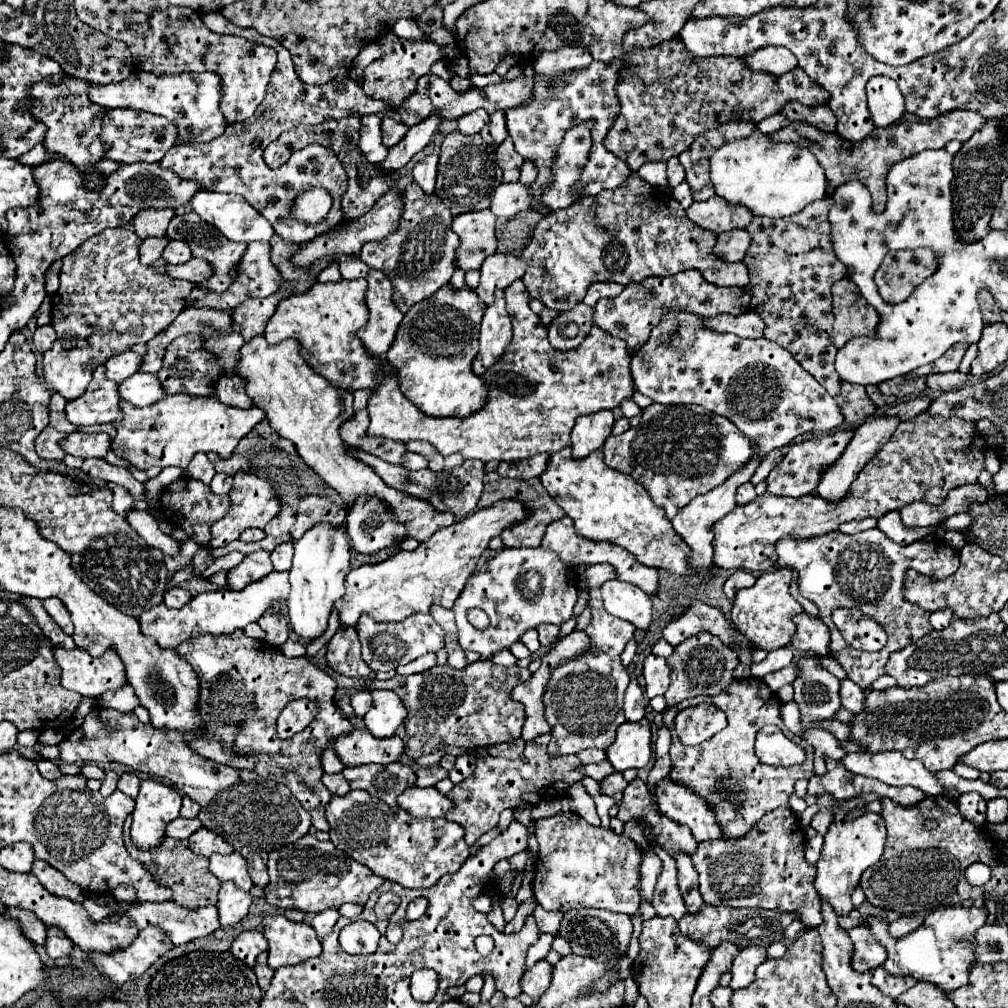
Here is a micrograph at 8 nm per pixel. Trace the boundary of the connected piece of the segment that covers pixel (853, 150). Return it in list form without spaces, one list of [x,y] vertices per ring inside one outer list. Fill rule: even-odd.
[[[953,110],[945,112],[945,116],[937,116],[933,120],[921,120],[919,116],[913,116],[911,112],[905,112],[897,124],[889,124],[889,128],[875,128],[865,140],[851,142],[841,138],[837,132],[823,132],[807,122],[791,122],[789,126],[769,134],[773,144],[779,142],[795,142],[805,148],[809,148],[817,162],[823,166],[827,176],[827,194],[831,194],[837,186],[841,186],[847,180],[861,180],[873,198],[873,212],[883,212],[887,204],[887,190],[885,190],[885,174],[889,166],[901,158],[913,156],[917,152],[929,150],[929,148],[943,148],[949,140],[965,142],[969,140],[987,120],[979,112],[969,110]]]

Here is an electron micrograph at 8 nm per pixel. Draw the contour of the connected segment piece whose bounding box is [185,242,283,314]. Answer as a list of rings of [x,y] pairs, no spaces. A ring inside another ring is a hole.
[[[253,242],[247,246],[245,256],[241,258],[241,264],[237,266],[237,280],[233,280],[233,284],[229,284],[229,288],[221,294],[217,294],[211,288],[193,288],[191,296],[185,298],[185,306],[207,306],[207,308],[215,308],[215,310],[223,310],[227,314],[233,314],[233,310],[245,302],[245,300],[255,300],[255,298],[267,298],[273,292],[277,292],[277,288],[281,286],[281,272],[277,270],[277,266],[269,260],[269,244],[259,244]]]

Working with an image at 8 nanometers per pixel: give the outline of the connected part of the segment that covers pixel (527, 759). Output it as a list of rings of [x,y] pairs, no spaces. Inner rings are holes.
[[[549,734],[537,736],[537,740],[529,740],[525,744],[525,752],[517,760],[505,760],[493,756],[477,760],[475,774],[463,780],[461,784],[453,786],[447,798],[455,802],[455,810],[451,810],[445,818],[465,828],[465,842],[469,846],[473,846],[487,830],[491,830],[497,824],[503,808],[515,808],[519,802],[529,802],[535,806],[539,800],[565,796],[567,788],[583,778],[583,774],[577,772],[577,766],[581,762],[575,754],[551,756],[547,752],[547,746],[549,746]]]

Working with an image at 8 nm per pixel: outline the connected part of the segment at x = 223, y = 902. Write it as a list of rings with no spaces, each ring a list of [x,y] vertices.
[[[223,882],[217,894],[217,910],[221,926],[235,926],[251,906],[251,894],[239,890],[233,882]]]

